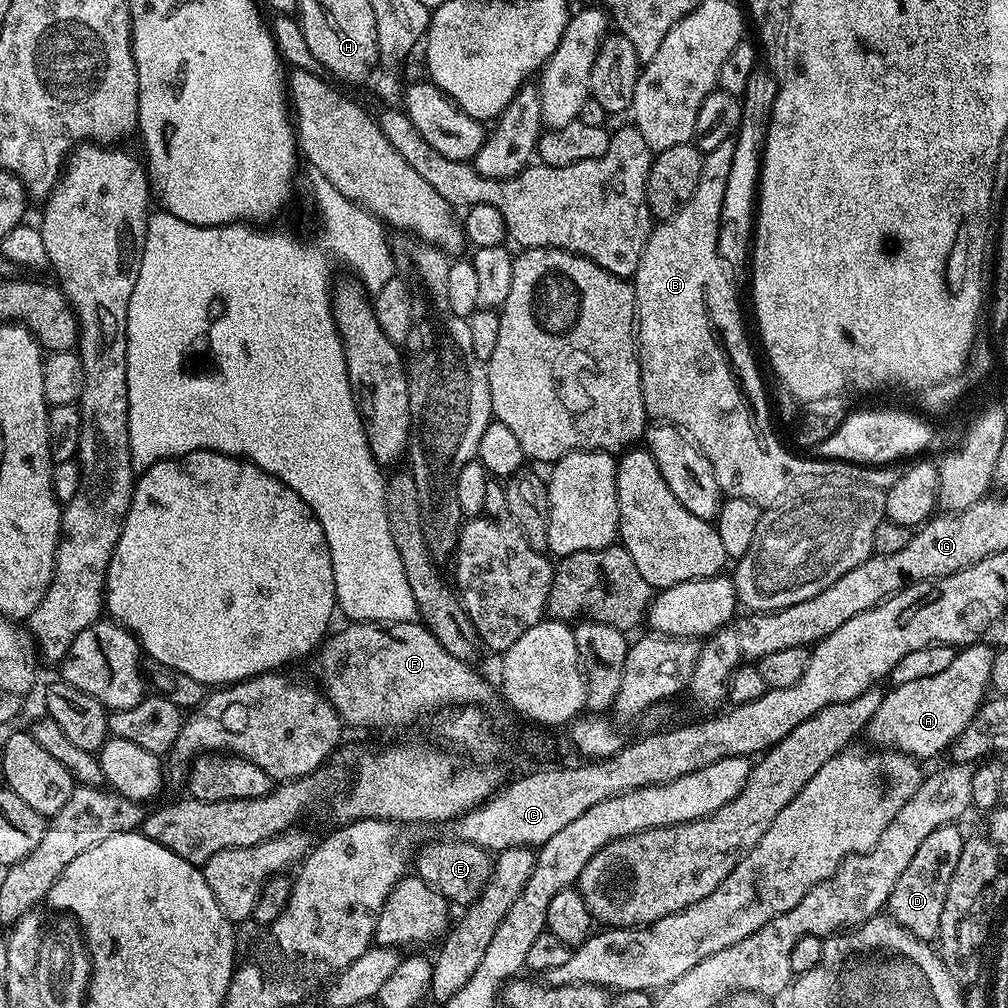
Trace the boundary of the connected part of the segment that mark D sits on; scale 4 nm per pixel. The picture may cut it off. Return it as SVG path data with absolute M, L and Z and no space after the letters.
M955 823L944 824L918 846L914 858L910 858L910 866L902 870L902 878L898 878L886 905L887 915L920 940L935 941L940 931L942 902L946 902L946 889L966 839L965 833L960 833L956 827Z

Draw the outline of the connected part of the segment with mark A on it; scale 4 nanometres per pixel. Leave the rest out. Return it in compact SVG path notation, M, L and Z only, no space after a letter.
M969 644L961 647L955 653L946 666L946 670L940 671L933 676L914 678L914 682L902 682L895 685L891 690L884 692L882 702L878 710L874 710L874 718L870 718L866 729L869 745L880 750L892 750L903 752L905 756L915 758L917 761L925 762L931 756L936 756L940 751L951 749L953 742L960 737L962 730L970 726L972 719L978 714L980 705L984 703L990 692L992 683L992 660L994 652L986 644Z

